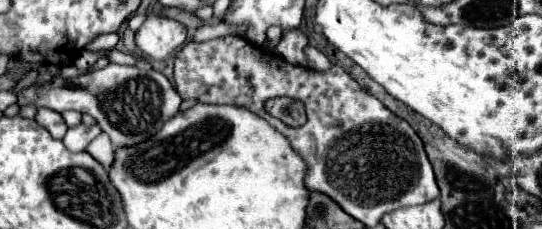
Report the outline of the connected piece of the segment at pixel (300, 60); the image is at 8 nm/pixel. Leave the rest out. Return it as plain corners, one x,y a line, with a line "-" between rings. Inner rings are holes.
288,30
284,32
280,44
276,46
276,52
290,62
292,66
302,66
302,68
310,68
308,66
308,58
304,48
308,46
308,38
300,32
300,30

